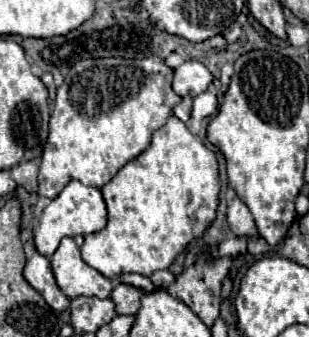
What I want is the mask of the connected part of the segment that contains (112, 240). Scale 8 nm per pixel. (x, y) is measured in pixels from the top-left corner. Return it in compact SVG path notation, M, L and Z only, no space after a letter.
M170 115L166 123L154 131L150 147L142 151L136 159L128 161L102 187L102 197L108 207L108 225L84 237L84 245L80 249L82 259L110 279L114 279L120 273L140 273L148 277L154 271L168 269L176 259L176 255L192 239L200 237L206 231L206 227L214 221L218 207L218 193L220 181L218 181L216 153L210 151L196 135L192 135L176 115Z

